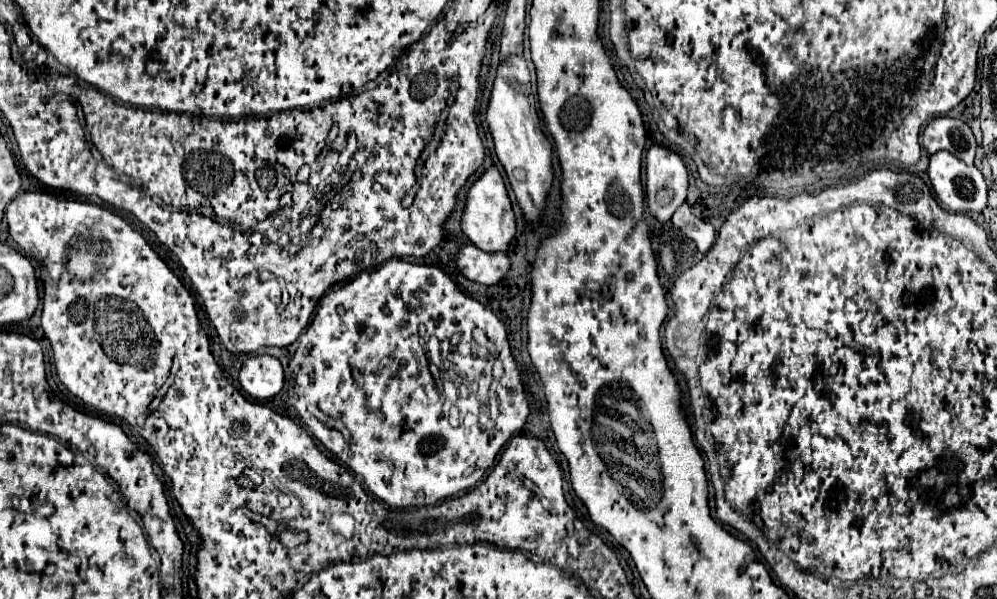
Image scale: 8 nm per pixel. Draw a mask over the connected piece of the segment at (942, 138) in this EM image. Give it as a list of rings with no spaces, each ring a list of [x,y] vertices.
[[[952,117],[932,119],[922,133],[922,143],[928,155],[934,155],[938,151],[950,151],[966,165],[974,165],[976,139],[970,127],[960,119],[952,119]]]

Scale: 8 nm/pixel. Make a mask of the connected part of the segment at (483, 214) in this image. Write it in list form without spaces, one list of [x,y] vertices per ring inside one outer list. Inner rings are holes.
[[[490,167],[468,191],[466,209],[462,215],[462,231],[466,237],[486,253],[506,253],[510,249],[510,241],[516,233],[516,219],[512,211],[512,203],[508,199],[504,179],[496,167]]]

